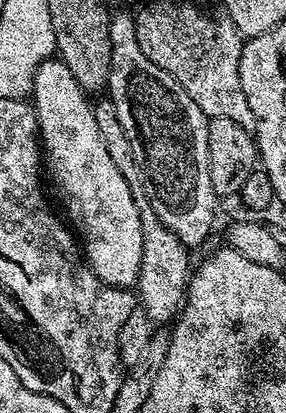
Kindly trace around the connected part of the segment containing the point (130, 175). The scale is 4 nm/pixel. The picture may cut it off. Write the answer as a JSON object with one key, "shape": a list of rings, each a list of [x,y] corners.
{"shape":[[[108,98],[95,101],[92,113],[94,122],[98,122],[98,134],[102,134],[102,142],[106,142],[106,151],[110,154],[114,166],[122,170],[126,182],[130,184],[130,194],[134,196],[134,206],[140,208],[140,221],[142,222],[142,266],[134,285],[138,293],[139,307],[143,308],[153,325],[164,326],[175,321],[184,307],[184,298],[188,290],[190,267],[188,268],[189,245],[183,244],[179,238],[154,214],[150,206],[150,198],[142,190],[139,181],[138,166],[134,162],[134,150],[130,150],[130,141],[126,138],[126,130],[122,130],[122,122],[118,122],[118,114],[112,109],[112,101]]]}

